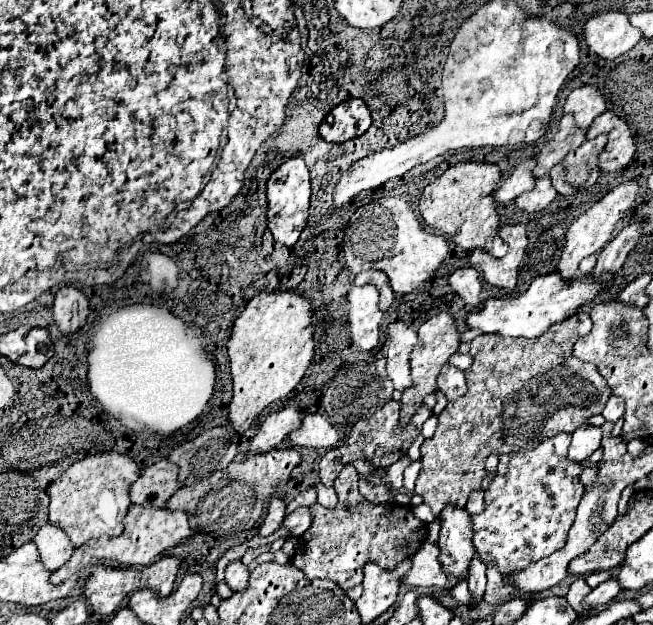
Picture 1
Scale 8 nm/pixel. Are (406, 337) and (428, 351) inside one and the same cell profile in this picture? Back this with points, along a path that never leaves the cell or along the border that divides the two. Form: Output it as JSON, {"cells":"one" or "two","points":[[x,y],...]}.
{"cells":"two","points":[[398,395],[407,390],[407,388],[410,388],[412,386],[410,355],[412,355],[413,350],[418,345],[420,345],[418,331]]}

